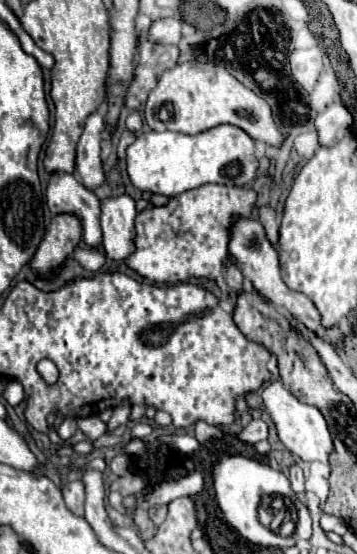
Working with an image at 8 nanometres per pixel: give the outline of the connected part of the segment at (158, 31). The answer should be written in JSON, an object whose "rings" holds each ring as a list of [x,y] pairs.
{"rings":[[[169,17],[169,19],[159,19],[159,21],[153,21],[149,31],[147,31],[147,37],[149,41],[153,43],[179,43],[181,39],[181,27],[183,27],[183,19],[181,17]]]}

